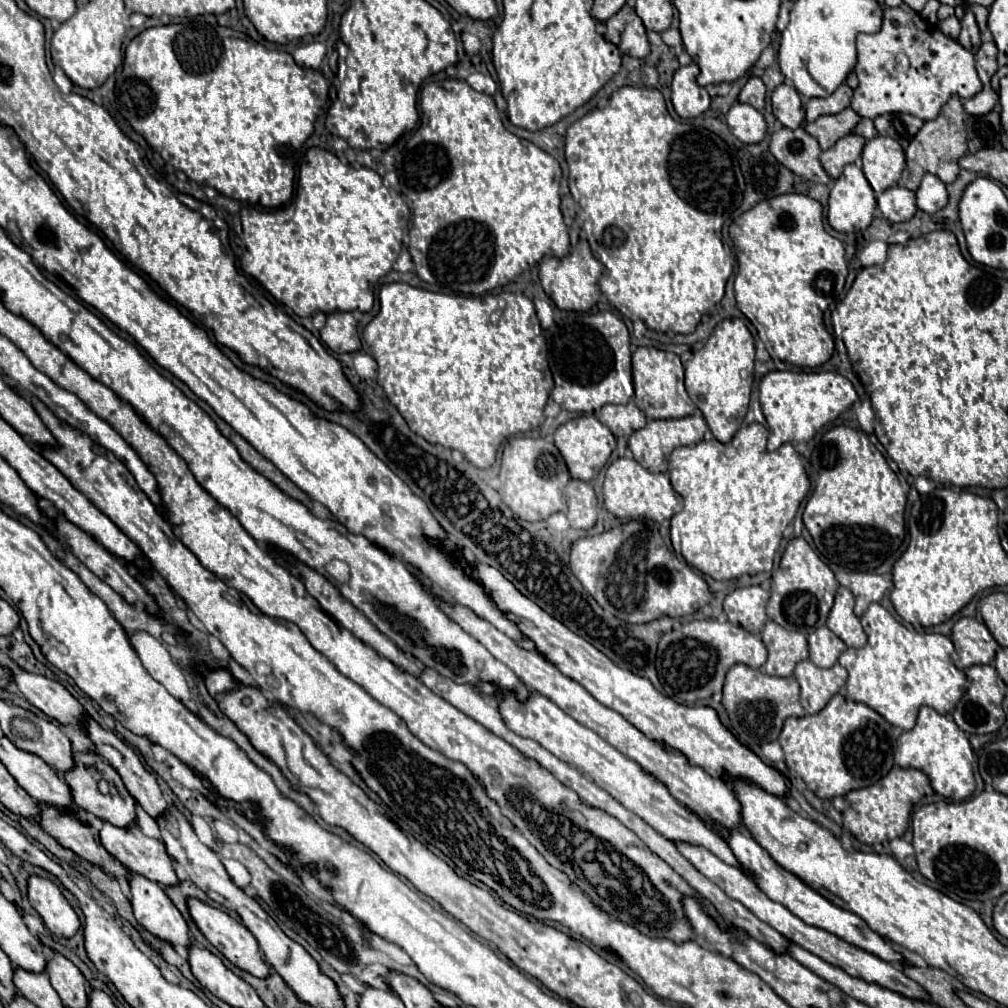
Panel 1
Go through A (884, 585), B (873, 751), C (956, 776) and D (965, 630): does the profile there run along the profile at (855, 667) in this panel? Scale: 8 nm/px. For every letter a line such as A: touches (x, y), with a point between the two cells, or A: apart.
A: touches (865, 610)
B: touches (873, 710)
C: touches (918, 714)
D: touches (952, 654)

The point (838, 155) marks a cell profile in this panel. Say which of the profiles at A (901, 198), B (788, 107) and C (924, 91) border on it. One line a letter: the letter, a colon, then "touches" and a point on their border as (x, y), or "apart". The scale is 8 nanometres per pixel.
A: apart
B: apart
C: apart

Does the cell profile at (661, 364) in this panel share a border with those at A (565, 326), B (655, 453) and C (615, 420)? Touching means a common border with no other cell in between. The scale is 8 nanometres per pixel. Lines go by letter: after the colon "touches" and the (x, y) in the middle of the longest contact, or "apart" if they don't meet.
A: touches (632, 374)
B: touches (672, 418)
C: touches (639, 409)

